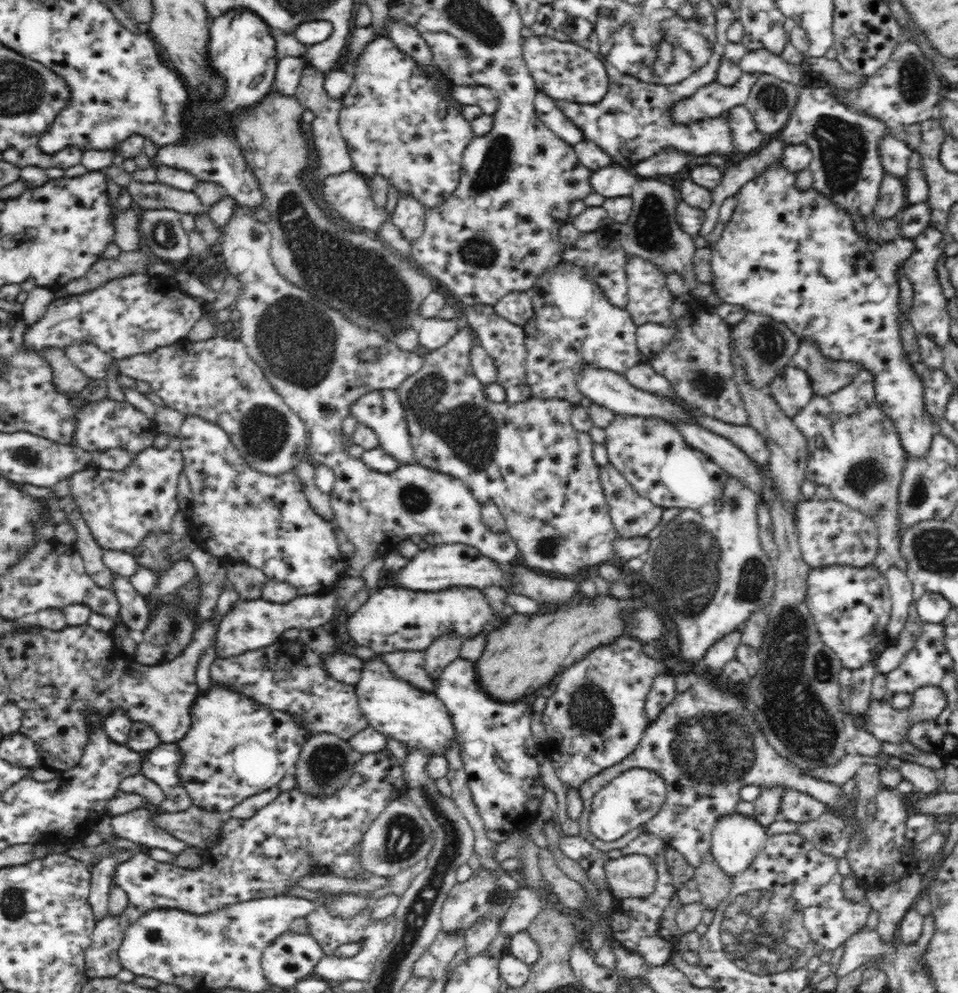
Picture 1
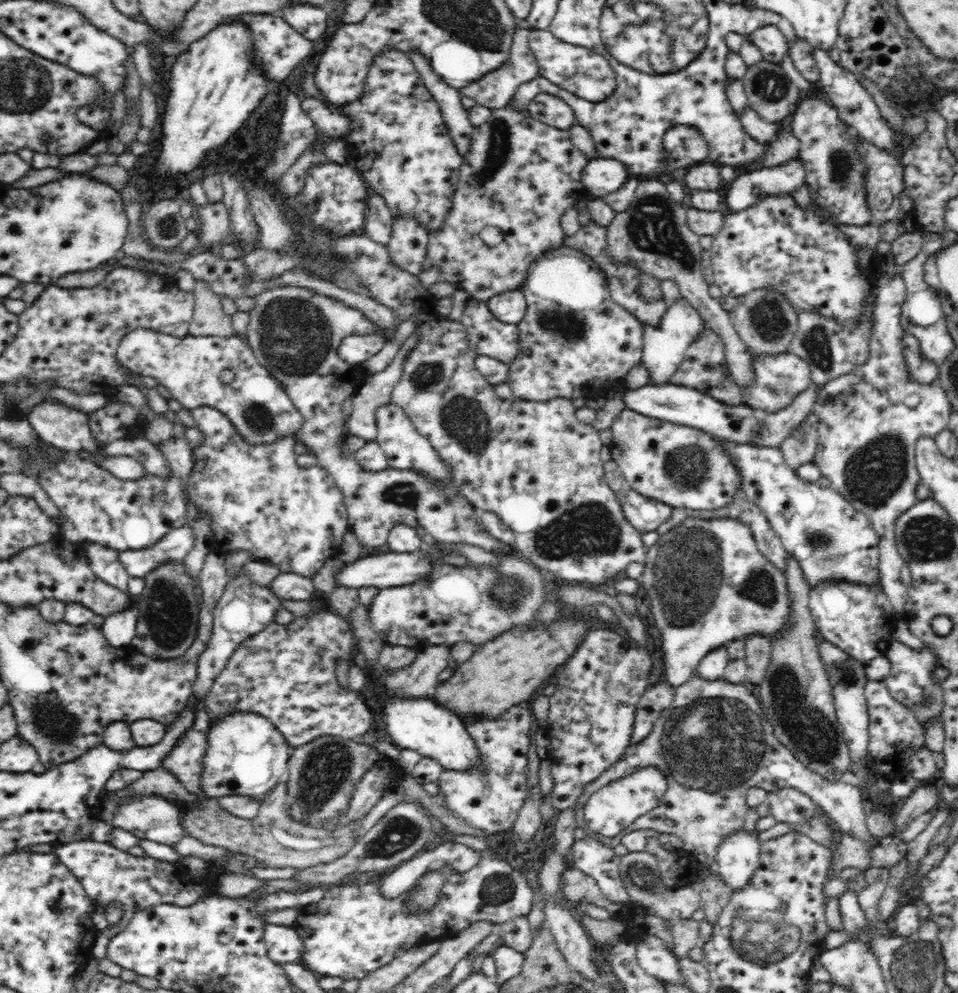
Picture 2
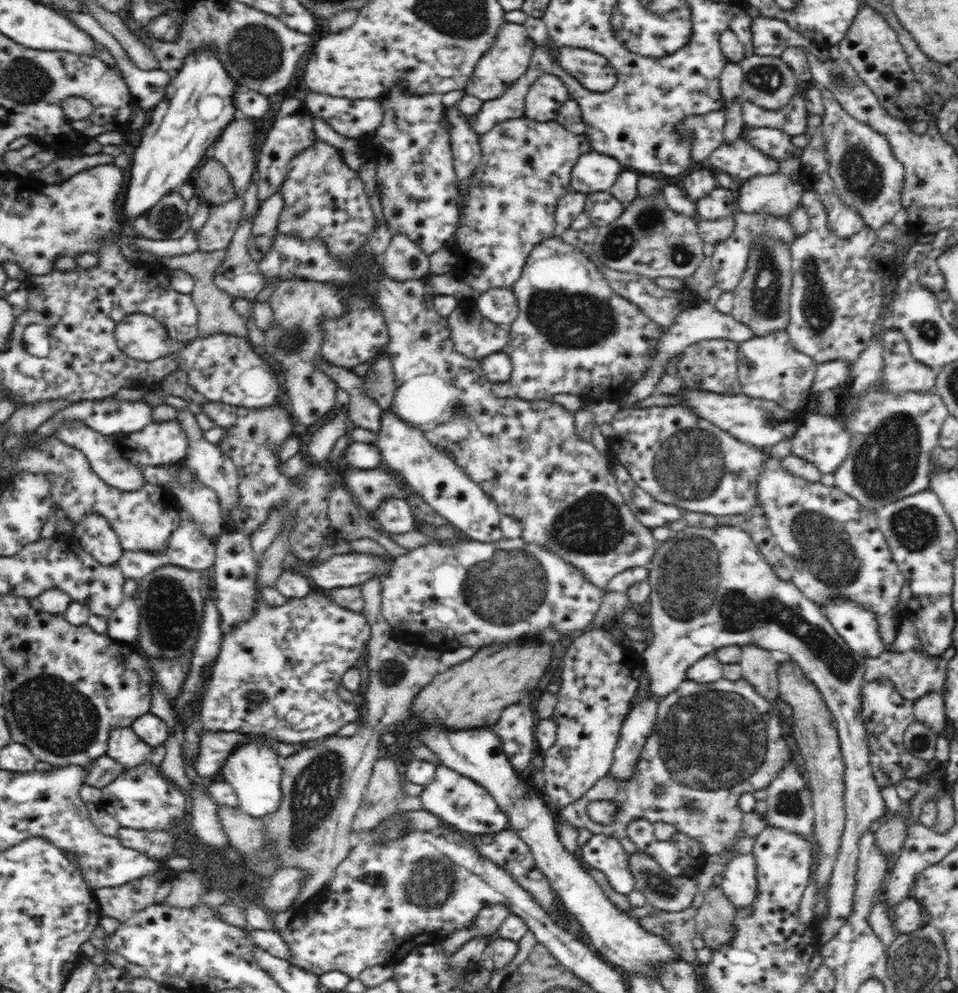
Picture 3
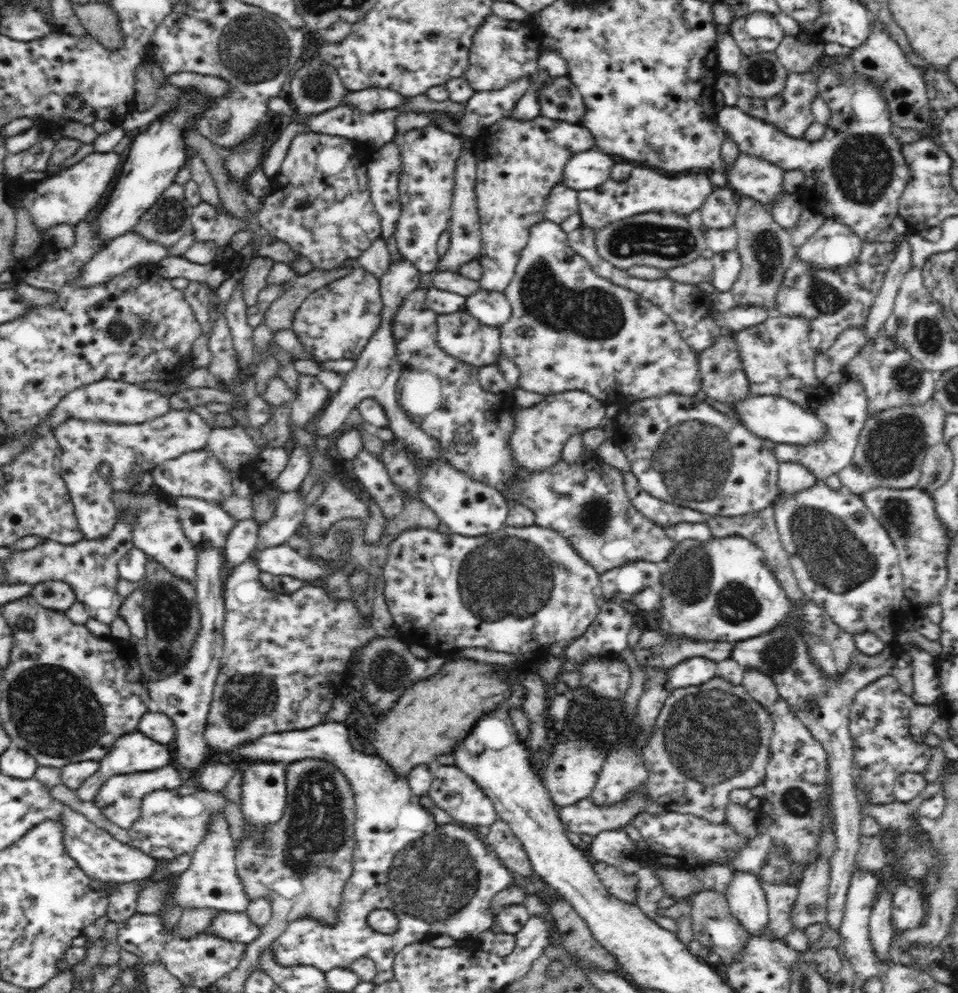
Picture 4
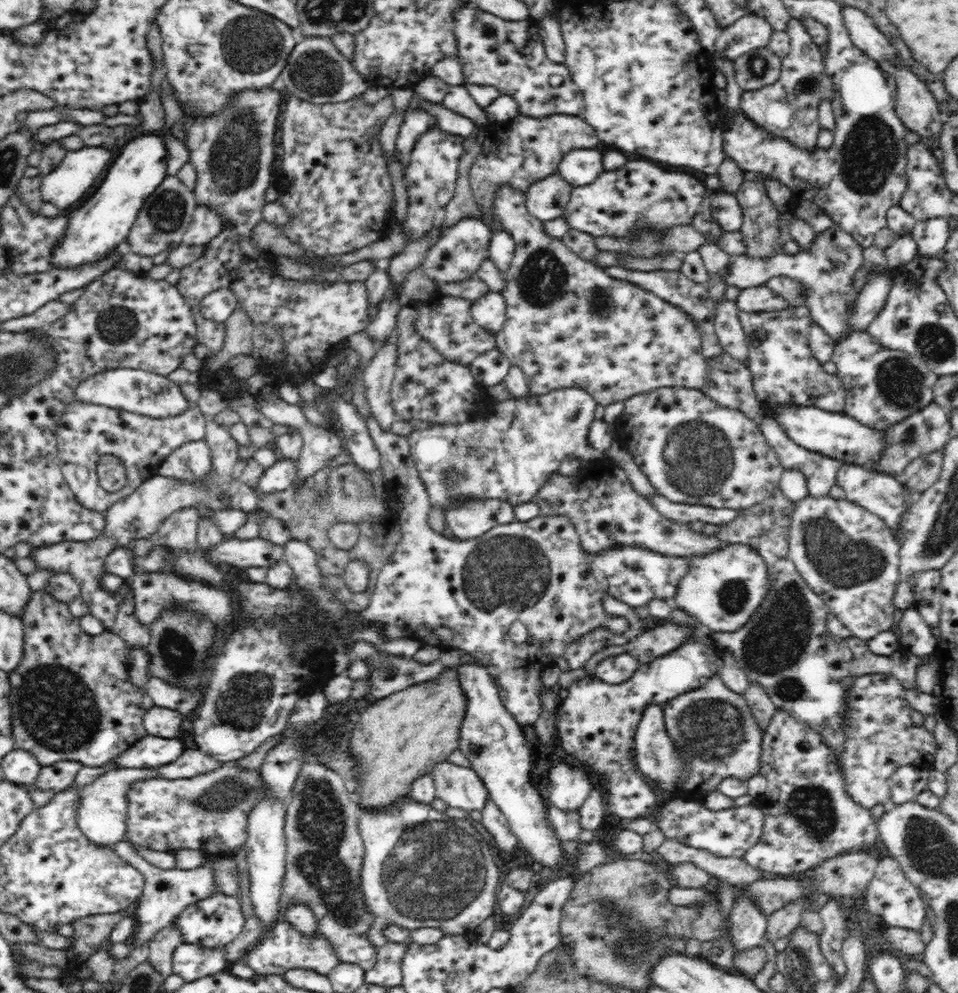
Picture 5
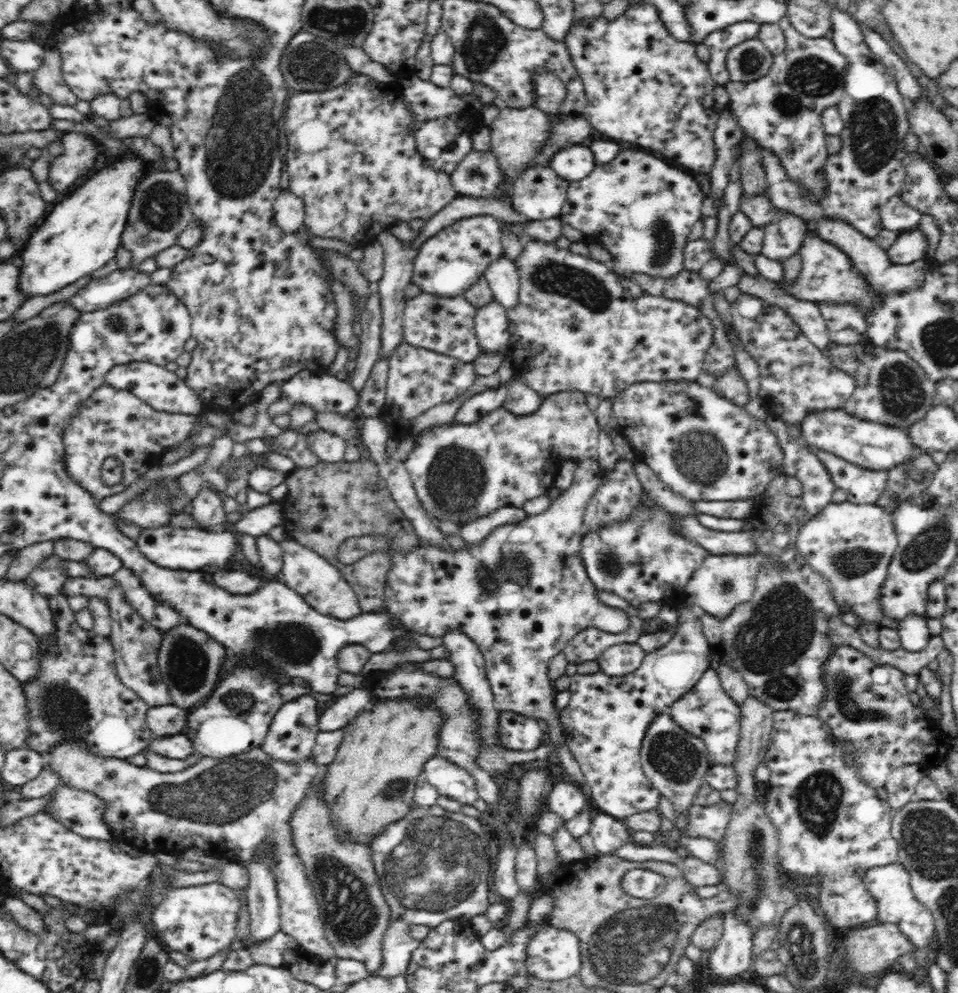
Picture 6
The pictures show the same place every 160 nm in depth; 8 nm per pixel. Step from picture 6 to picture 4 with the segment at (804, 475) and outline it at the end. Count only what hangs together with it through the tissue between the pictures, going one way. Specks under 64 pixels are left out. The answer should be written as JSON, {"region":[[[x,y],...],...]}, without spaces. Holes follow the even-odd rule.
{"region":[[[846,378],[841,386],[834,391],[832,397],[813,412],[820,419],[825,418],[828,434],[822,437],[822,440],[810,442],[810,444],[777,444],[774,452],[780,462],[790,461],[802,464],[809,471],[812,471],[818,483],[825,484],[829,476],[838,474],[840,470],[848,466],[850,461],[852,461],[858,438],[868,419],[864,385],[860,381],[856,381],[856,379]]]}

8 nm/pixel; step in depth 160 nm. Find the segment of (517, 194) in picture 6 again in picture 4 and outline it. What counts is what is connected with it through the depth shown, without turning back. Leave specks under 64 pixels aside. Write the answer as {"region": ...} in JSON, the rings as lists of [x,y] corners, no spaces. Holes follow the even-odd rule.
{"region":[[[563,183],[556,184],[546,196],[544,211],[546,221],[562,225],[570,216],[579,212],[577,191]]]}

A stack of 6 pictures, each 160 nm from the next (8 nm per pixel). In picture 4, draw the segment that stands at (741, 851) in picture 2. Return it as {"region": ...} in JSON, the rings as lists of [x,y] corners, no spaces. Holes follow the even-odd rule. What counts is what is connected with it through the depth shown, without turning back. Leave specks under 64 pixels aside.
{"region":[[[733,871],[725,898],[731,914],[750,936],[764,934],[769,926],[769,902],[760,878],[746,871]]]}

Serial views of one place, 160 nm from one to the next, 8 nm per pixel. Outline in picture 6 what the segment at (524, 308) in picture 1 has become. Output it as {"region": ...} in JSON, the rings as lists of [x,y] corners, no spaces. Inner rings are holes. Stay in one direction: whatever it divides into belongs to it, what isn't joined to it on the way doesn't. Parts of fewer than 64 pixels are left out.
{"region":[[[492,299],[477,308],[474,328],[480,352],[507,352],[509,339],[507,310],[502,303]]]}

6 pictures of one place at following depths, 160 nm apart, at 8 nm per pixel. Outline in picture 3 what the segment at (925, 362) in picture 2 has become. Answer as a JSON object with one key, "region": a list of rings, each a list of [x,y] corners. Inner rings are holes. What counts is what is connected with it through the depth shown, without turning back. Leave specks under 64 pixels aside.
{"region":[[[888,328],[882,341],[884,366],[879,380],[882,389],[896,394],[934,391],[938,371],[913,357],[908,340],[900,331]]]}

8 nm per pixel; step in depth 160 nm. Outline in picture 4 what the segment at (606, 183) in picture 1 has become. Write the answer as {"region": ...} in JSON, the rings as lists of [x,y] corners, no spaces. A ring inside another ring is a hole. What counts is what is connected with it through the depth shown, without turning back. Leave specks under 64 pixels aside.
{"region":[[[586,150],[572,155],[566,162],[563,184],[575,191],[592,190],[611,179],[615,159],[598,150]]]}

